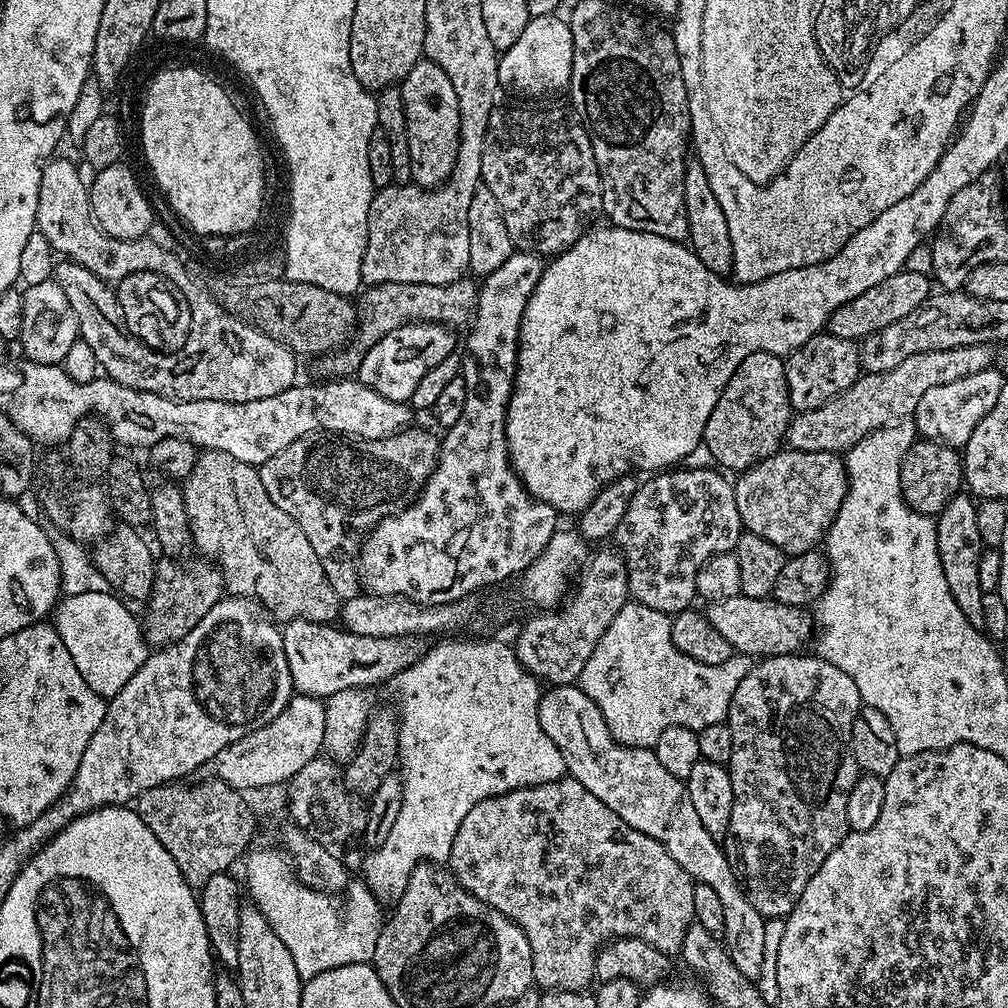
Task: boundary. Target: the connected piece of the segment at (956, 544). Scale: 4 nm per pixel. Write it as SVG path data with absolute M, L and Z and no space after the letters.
M957 494L952 501L935 517L938 534L938 558L942 562L942 574L946 574L946 586L958 602L958 610L976 628L983 629L982 598L985 592L978 583L978 562L981 552L985 551L982 538L978 538L978 518L976 517L977 501L968 494Z

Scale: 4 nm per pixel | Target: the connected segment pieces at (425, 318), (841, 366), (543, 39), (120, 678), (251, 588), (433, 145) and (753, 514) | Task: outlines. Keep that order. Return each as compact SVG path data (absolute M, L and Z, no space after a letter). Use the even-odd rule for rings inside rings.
M461 278L449 284L394 282L377 284L367 291L358 300L358 331L354 339L327 357L329 370L340 378L355 377L359 373L364 355L381 338L390 334L390 330L398 330L407 324L442 324L453 330L459 329L459 324L467 325L476 308L478 284L472 278Z
M827 334L815 336L787 357L784 373L793 413L818 410L818 406L830 402L847 388L852 388L854 382L860 379L862 369L859 343Z
M534 16L529 19L526 30L522 30L522 35L514 46L510 46L502 53L499 53L496 69L500 79L500 88L509 88L512 92L517 92L520 96L548 96L551 92L556 92L568 88L568 79L572 77L572 63L574 62L574 42L568 29L567 19L555 16Z
M109 591L65 595L53 609L53 627L74 659L78 672L90 690L105 698L116 696L150 655L141 623L127 607L121 597Z
M201 451L194 468L182 481L182 491L195 551L200 551L197 553L201 557L214 562L220 569L225 589L231 595L255 600L276 622L309 620L332 624L339 617L342 601L334 594L334 586L330 586L326 570L322 570L322 562L318 562L318 554L314 554L314 546L310 546L306 534L302 534L302 526L298 526L286 510L274 506L270 494L266 494L266 486L262 486L259 471L253 465L238 462L238 458L230 458L230 454Z
M421 58L398 85L405 103L406 135L409 143L411 183L431 190L443 184L454 170L460 145L460 111L454 82L434 61Z
M781 450L770 458L758 462L752 468L735 477L736 501L741 525L747 531L774 542L778 550L788 556L797 556L803 552L813 551L828 534L828 527L834 522L848 489L848 469L844 461L835 452L798 452Z

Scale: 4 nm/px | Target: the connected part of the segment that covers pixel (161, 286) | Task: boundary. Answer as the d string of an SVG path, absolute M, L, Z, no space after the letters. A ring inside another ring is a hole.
M130 272L119 277L115 290L118 306L122 306L122 318L126 318L126 326L130 334L134 334L147 348L152 348L155 352L171 354L184 347L184 343L188 341L188 335L192 332L192 315L186 298L169 277L157 272Z

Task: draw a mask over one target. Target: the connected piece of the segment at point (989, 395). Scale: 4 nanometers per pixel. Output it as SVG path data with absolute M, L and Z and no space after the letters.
M993 366L978 374L970 374L970 378L958 378L958 382L946 382L942 386L933 386L930 390L926 390L926 394L922 394L921 400L918 401L914 413L916 428L920 431L919 435L925 440L936 440L939 444L945 444L957 450L963 449L964 444L970 442L970 434L978 430L978 422L982 422L982 418L986 418L986 414L994 410L998 402L998 394L1002 394L1002 386L1005 383L1006 378L1000 369Z

